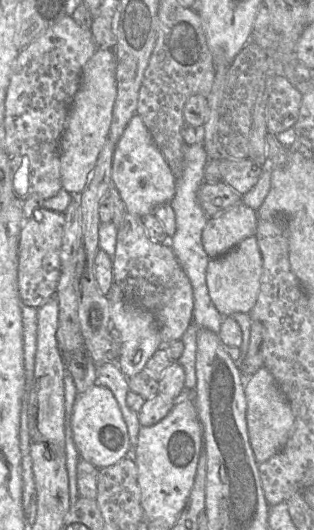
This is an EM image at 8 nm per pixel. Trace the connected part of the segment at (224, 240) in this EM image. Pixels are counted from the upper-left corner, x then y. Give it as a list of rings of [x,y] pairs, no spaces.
[[[239,203],[208,219],[202,232],[203,248],[211,259],[222,256],[244,239],[255,236],[257,225],[257,211]]]

